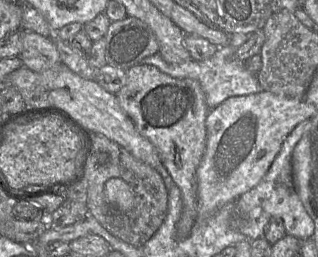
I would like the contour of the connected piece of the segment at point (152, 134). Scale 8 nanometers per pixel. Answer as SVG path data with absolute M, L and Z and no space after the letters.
M151 64L132 66L126 75L125 85L115 95L140 133L155 146L162 164L180 189L182 211L176 234L185 239L197 219L196 172L206 150L206 118L210 111L205 94L197 80L171 77Z

